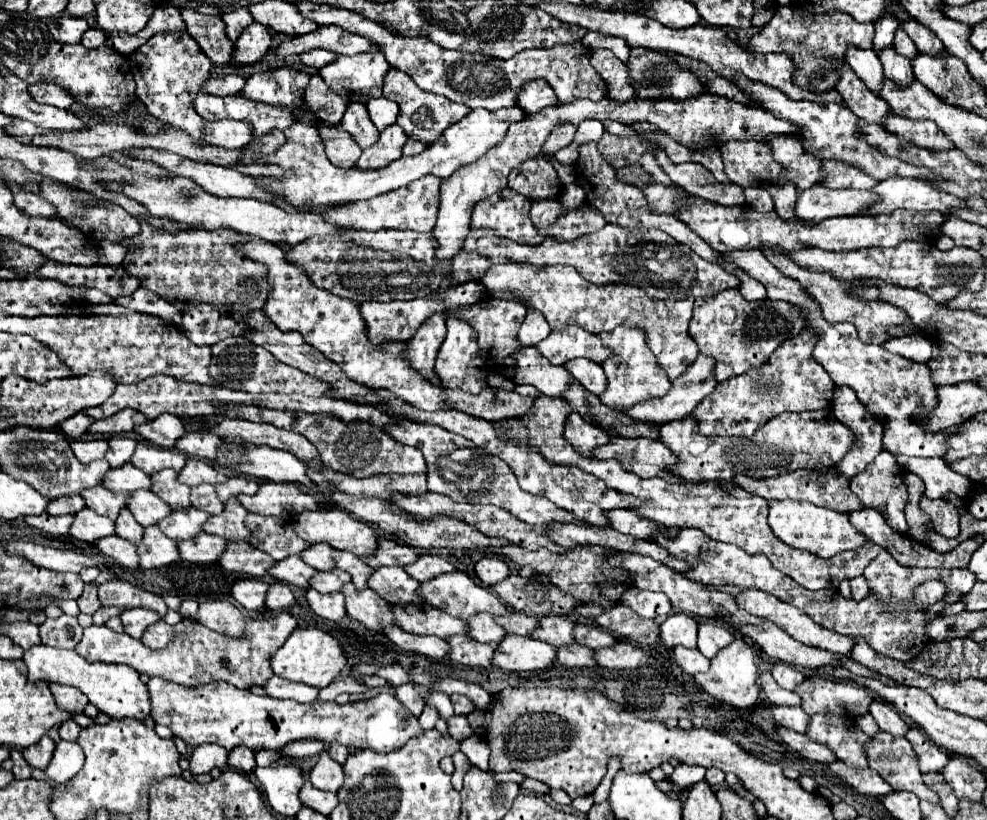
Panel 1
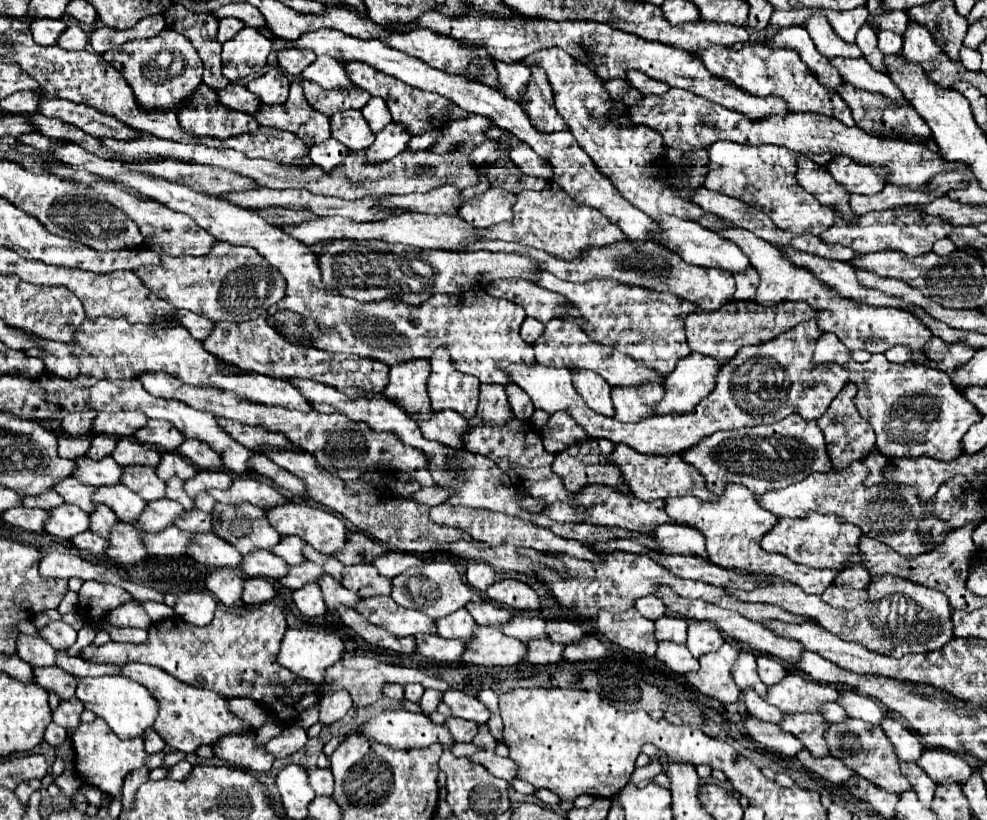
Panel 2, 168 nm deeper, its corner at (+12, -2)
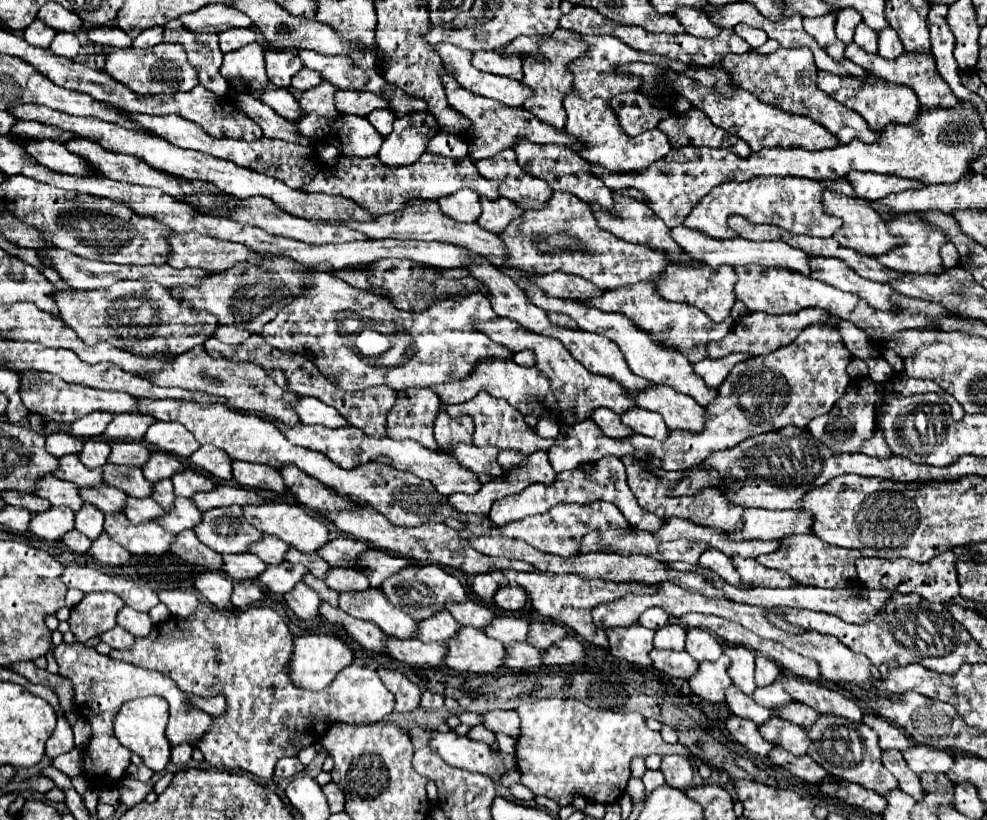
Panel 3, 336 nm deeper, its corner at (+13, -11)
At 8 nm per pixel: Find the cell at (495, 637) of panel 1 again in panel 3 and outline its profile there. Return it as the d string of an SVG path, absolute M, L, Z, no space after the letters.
M443 610L441 614L435 614L433 618L427 618L427 620L419 622L417 638L421 642L447 644L459 630L461 630L461 624L457 624L455 618L447 610Z

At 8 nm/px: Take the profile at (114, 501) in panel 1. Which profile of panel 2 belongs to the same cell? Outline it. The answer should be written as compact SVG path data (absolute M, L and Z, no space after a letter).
M68 477L66 481L58 481L58 485L54 485L54 491L66 501L66 503L74 503L78 505L82 511L92 513L94 503L92 503L92 493L96 491L90 485L82 485L78 479Z

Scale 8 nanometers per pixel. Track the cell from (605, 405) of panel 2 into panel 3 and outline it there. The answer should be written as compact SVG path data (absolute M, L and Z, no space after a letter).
M595 408L591 414L591 420L601 428L601 432L609 438L625 438L625 434L633 434L623 422L621 418L609 410L609 408Z

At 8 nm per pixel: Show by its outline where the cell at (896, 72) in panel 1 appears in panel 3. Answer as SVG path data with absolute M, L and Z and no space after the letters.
M865 24L857 26L855 30L855 40L857 46L861 46L865 52L869 54L877 54L877 34L873 30L869 30Z

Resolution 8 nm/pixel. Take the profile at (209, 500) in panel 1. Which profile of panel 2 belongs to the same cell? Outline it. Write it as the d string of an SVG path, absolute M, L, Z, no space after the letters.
M170 477L170 481L166 481L166 497L178 501L184 509L192 509L194 501L186 495L182 481L178 481L178 477Z

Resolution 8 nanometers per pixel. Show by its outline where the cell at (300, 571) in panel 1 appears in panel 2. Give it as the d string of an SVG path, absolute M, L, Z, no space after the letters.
M254 549L254 553L248 553L242 557L240 569L248 577L268 577L268 579L280 579L288 573L288 563L280 557L272 555L270 551Z

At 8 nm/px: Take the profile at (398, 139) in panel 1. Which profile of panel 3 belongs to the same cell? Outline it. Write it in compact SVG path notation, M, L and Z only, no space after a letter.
M413 114L413 118L397 118L393 132L383 140L379 160L385 166L413 164L429 142L439 132L439 126L431 114Z

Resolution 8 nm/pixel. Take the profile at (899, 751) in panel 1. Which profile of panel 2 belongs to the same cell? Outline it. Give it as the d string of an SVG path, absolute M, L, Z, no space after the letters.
M848 717L844 723L838 723L838 725L832 723L826 729L826 741L830 745L830 755L832 757L842 759L846 765L850 765L850 769L854 769L858 775L872 781L880 789L884 789L888 793L896 793L896 795L912 789L912 785L900 773L898 757L896 757L894 749L890 749L890 741L882 733L880 725L866 725L864 721Z

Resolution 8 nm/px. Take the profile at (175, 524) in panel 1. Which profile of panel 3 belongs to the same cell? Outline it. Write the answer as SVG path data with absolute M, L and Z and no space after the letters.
M129 498L129 502L125 504L125 516L133 522L133 524L143 524L143 522L153 522L159 516L163 516L165 510L153 500L153 498Z

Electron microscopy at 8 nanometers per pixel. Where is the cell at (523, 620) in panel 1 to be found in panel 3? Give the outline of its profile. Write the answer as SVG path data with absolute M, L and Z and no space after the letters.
M467 600L467 602L463 602L463 604L451 602L451 604L447 606L447 610L453 614L453 618L455 618L461 626L473 626L473 628L477 628L477 630L487 628L487 626L493 622L493 618L495 618L493 610L481 606L481 604L473 602L473 600Z

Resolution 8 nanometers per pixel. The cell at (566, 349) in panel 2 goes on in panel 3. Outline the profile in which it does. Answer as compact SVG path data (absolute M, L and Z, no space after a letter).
M651 384L645 390L625 390L627 398L639 408L659 412L667 424L667 428L689 428L701 430L703 426L703 408L689 398L673 390L667 384Z

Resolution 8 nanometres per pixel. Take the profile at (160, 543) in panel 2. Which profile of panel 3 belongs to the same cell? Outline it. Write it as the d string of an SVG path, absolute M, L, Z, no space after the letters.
M107 514L105 532L117 544L125 546L131 554L137 556L163 556L175 542L175 536L163 530L157 522L145 522L135 526L125 518L125 514Z

